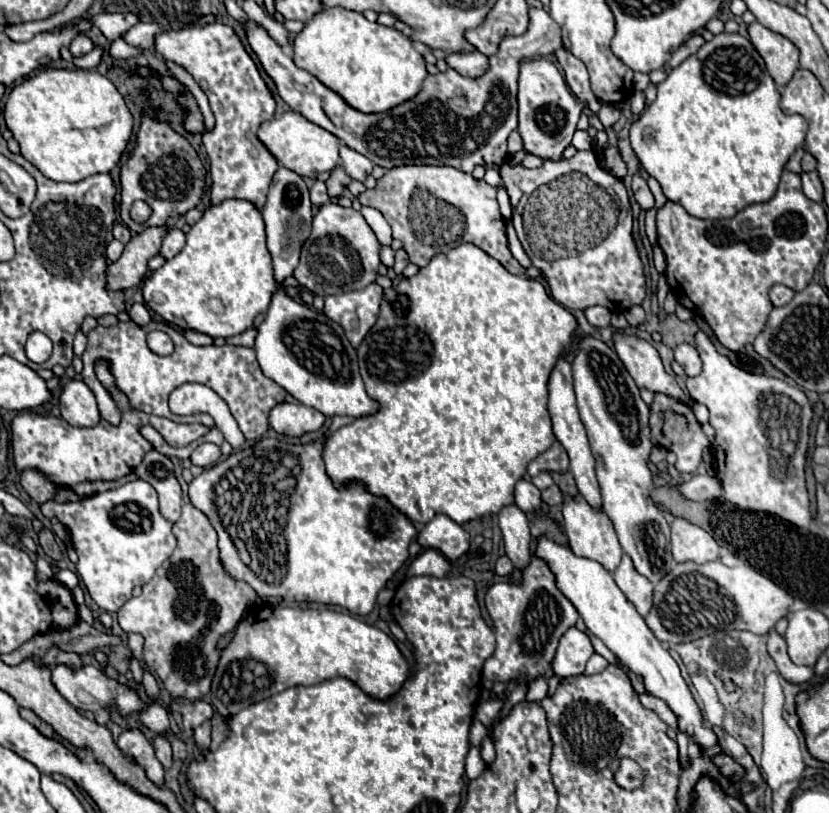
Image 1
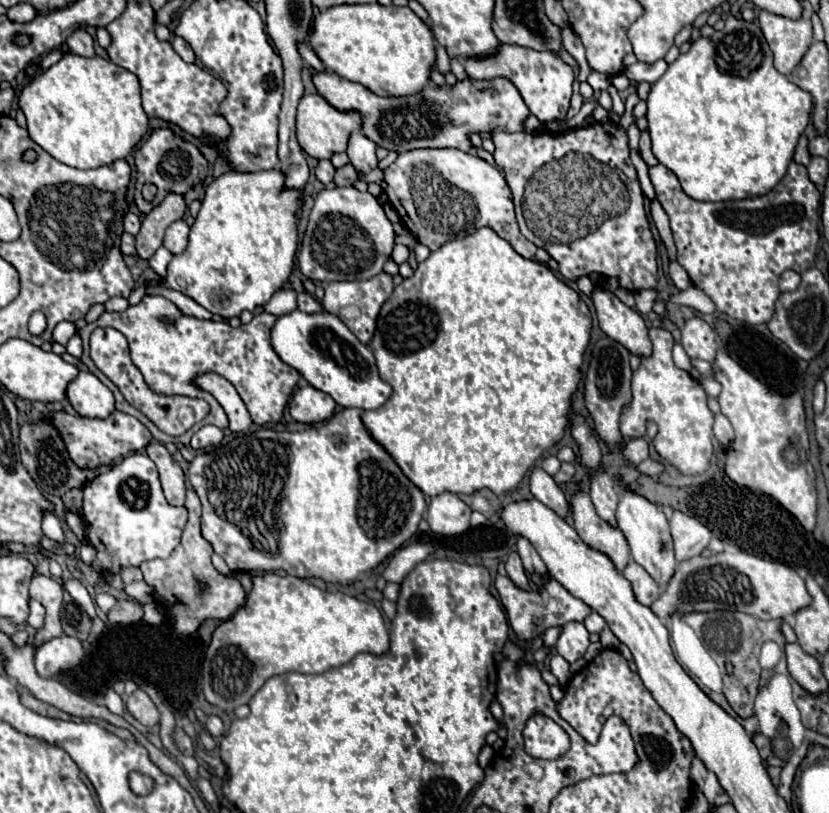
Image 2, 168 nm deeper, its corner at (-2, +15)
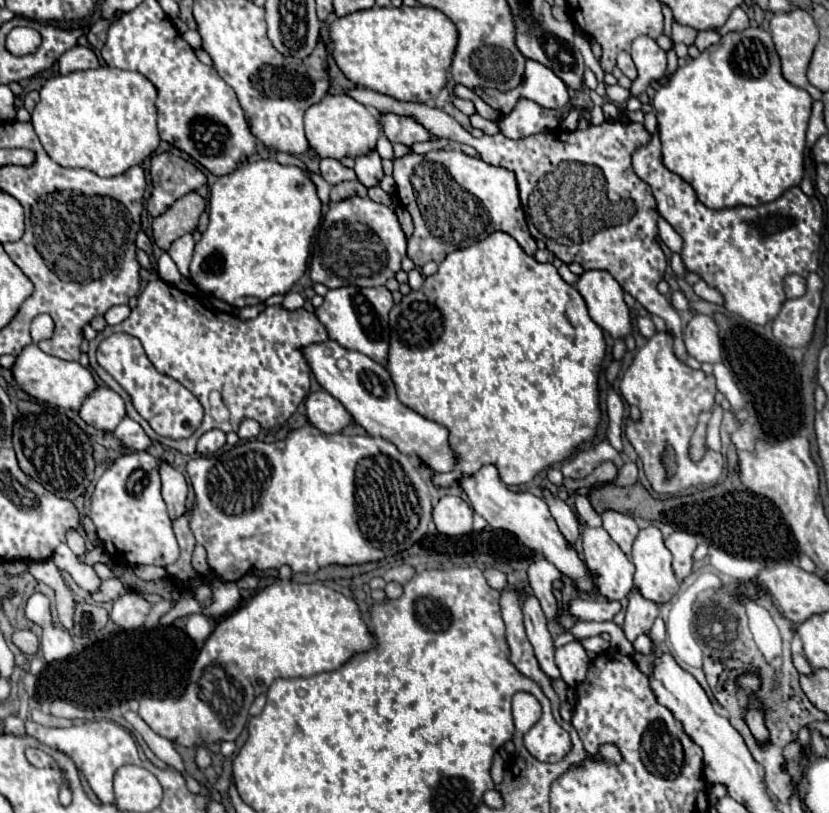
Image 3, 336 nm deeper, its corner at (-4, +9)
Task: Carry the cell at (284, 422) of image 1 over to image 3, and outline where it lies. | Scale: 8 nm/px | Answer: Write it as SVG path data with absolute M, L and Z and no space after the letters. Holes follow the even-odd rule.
M325 390L309 394L305 406L309 422L325 434L339 434L353 420L347 408Z

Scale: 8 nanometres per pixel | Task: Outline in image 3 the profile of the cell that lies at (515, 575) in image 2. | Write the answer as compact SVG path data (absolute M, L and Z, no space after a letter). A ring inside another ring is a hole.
M531 588L525 590L527 594L527 600L523 602L523 614L525 614L525 630L527 630L527 638L535 650L535 656L537 656L537 662L539 662L539 668L551 678L551 680L557 680L561 674L559 674L559 668L555 666L555 660L553 660L553 652L555 652L555 646L553 646L553 638L547 630L547 618L537 602L537 598L533 596Z

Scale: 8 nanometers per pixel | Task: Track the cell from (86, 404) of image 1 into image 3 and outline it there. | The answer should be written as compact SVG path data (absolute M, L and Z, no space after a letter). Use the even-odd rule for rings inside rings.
M99 386L85 398L79 414L89 426L103 432L113 432L117 424L125 418L125 402L111 388Z

